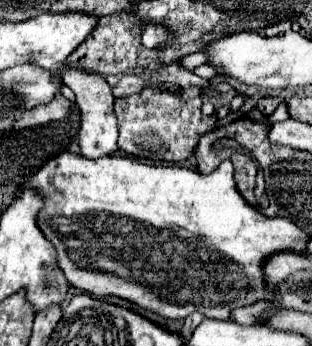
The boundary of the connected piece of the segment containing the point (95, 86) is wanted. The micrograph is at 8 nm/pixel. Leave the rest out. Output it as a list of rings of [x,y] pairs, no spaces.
[[[69,68],[61,72],[63,84],[67,84],[75,96],[77,106],[81,110],[81,130],[79,130],[79,146],[85,158],[101,158],[113,154],[117,150],[117,118],[113,112],[113,94],[111,86],[105,82],[103,76],[85,72],[81,68]]]

